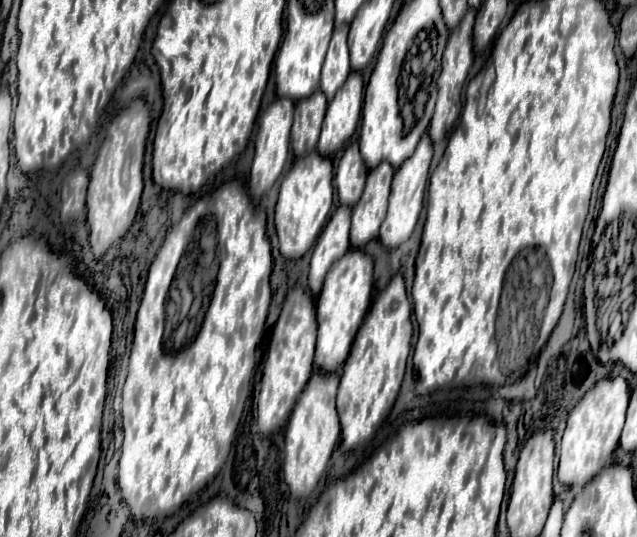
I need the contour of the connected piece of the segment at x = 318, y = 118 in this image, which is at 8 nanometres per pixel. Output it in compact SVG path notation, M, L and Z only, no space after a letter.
M320 90L318 94L306 98L306 102L296 102L292 124L292 150L296 156L304 156L316 150L326 106L328 100Z

